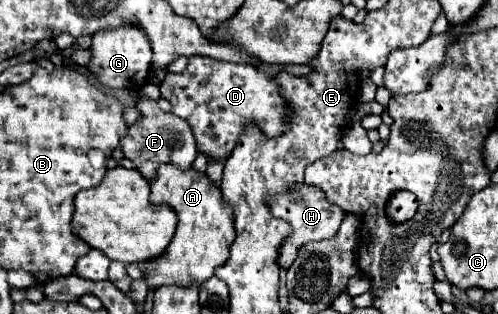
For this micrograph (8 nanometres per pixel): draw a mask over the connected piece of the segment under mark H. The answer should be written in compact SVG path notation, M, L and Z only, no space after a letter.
M299 184L299 186L291 188L287 194L269 194L265 200L267 200L267 206L269 206L271 214L275 218L281 218L281 220L289 222L291 228L293 228L293 232L285 240L285 244L279 246L277 266L283 268L283 270L287 270L293 264L293 260L297 258L297 250L301 246L309 244L309 242L315 242L315 240L327 240L327 238L335 236L339 226L341 226L341 222L343 222L343 218L345 218L345 212L339 206L331 204L325 198L321 188L309 186L309 184Z

